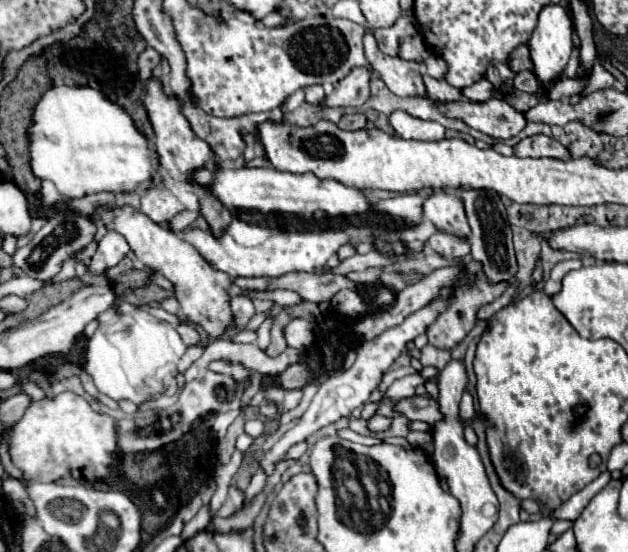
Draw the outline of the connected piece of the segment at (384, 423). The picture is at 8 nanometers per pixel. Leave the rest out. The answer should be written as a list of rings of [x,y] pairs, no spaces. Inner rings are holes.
[[[374,414],[374,416],[368,420],[368,428],[370,428],[372,432],[384,432],[384,430],[388,430],[390,422],[392,422],[392,418],[386,418],[386,416],[380,416],[380,414]]]

